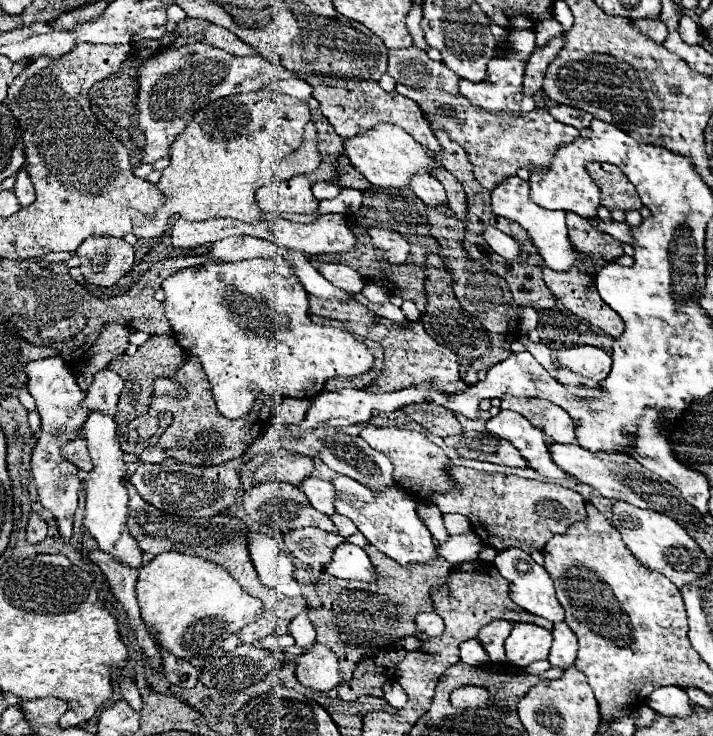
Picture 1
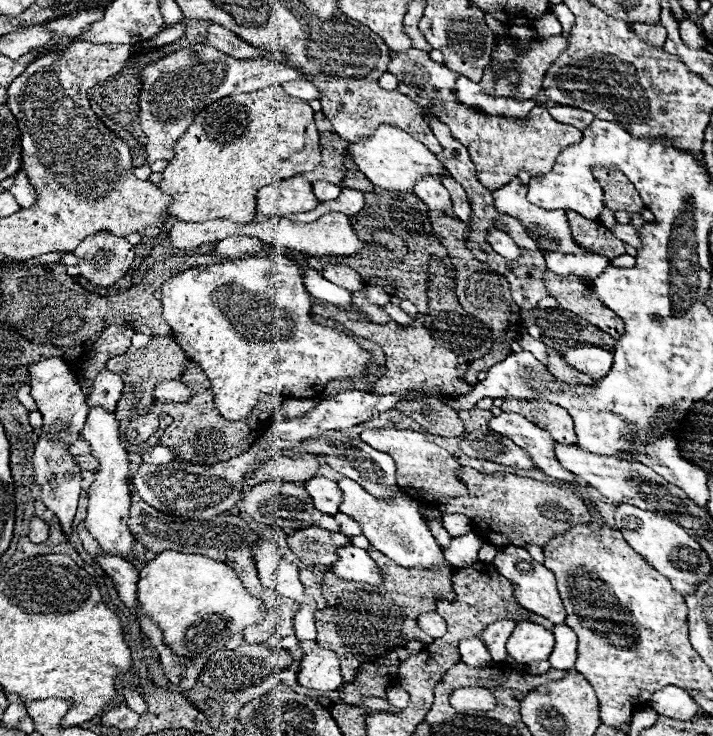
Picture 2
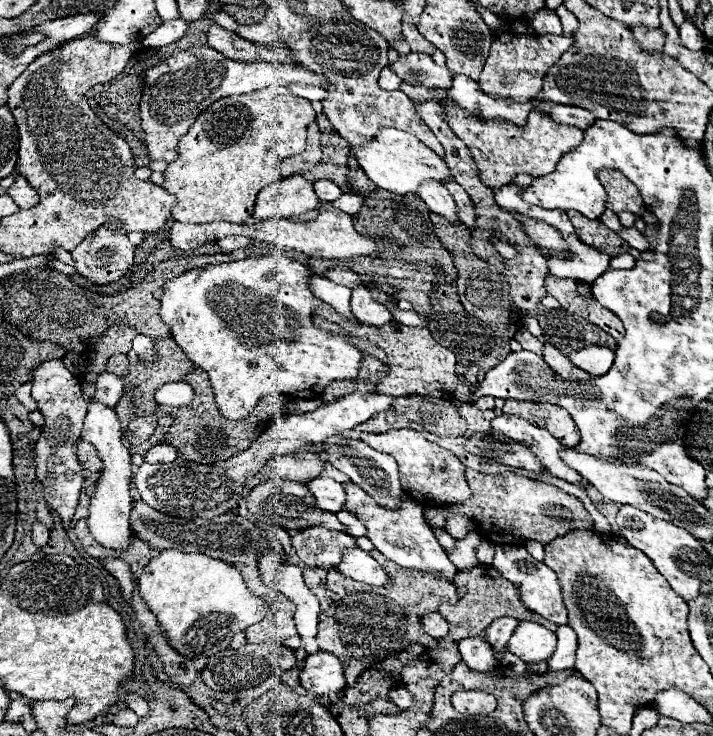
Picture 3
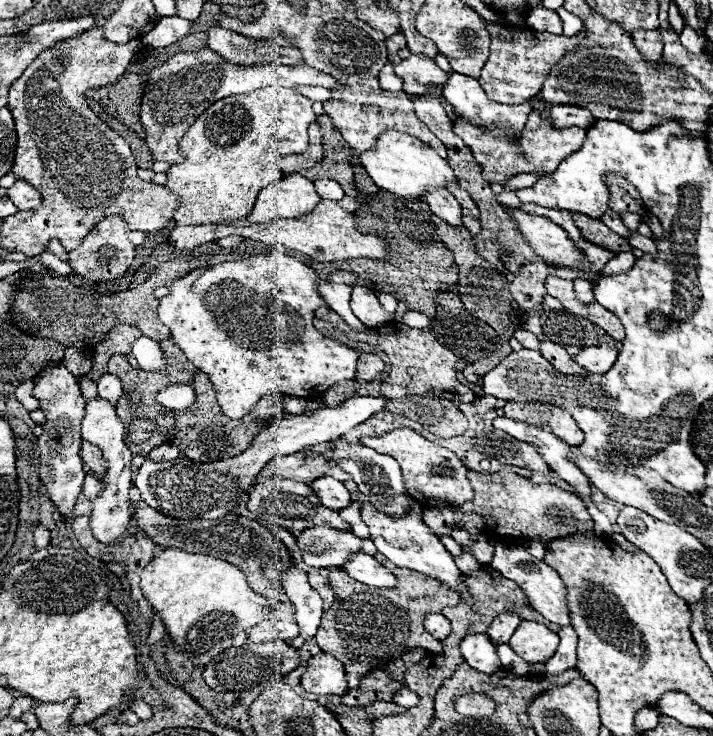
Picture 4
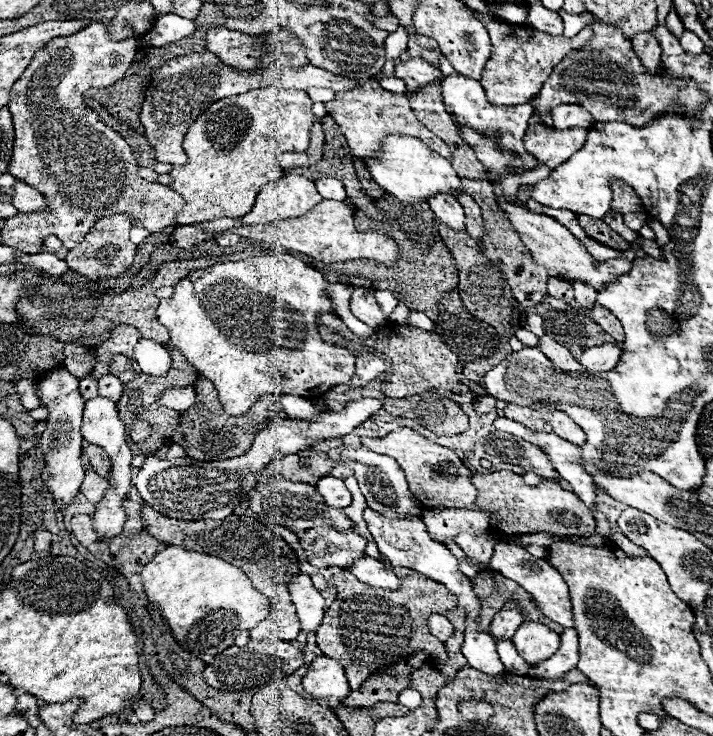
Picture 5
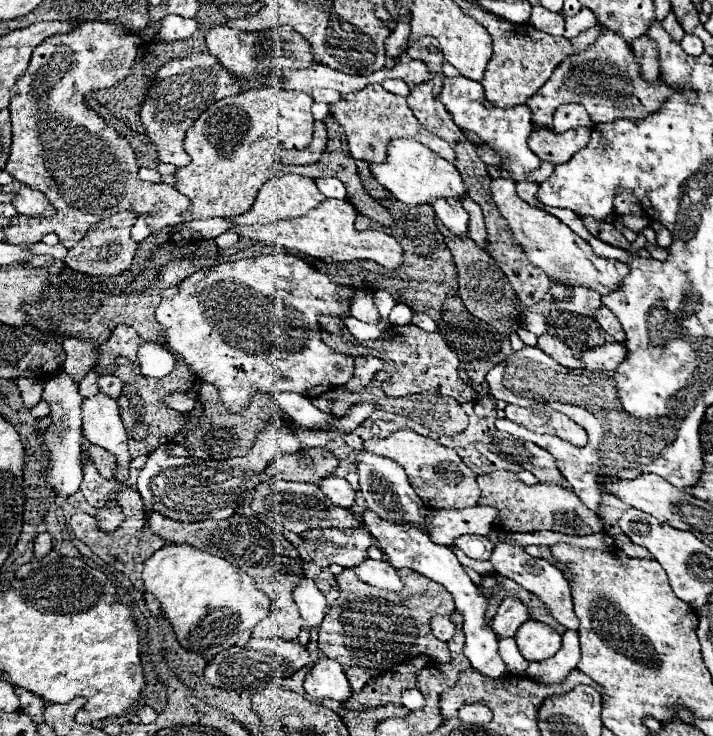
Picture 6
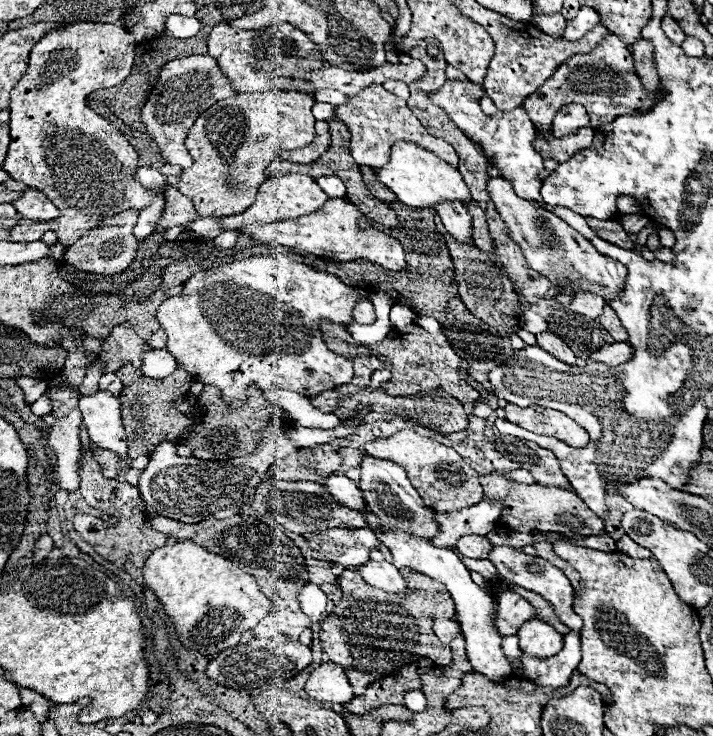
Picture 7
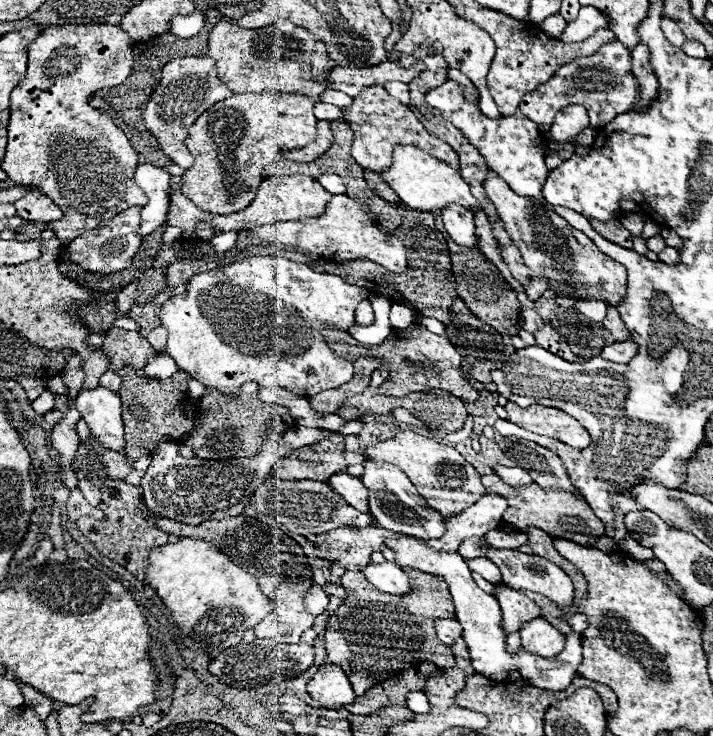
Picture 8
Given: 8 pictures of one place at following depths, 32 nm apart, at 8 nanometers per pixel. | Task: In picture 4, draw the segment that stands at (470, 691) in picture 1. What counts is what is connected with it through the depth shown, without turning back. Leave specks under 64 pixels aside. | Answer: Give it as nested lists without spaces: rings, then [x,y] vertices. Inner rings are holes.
[[[464,694],[464,696],[456,696],[454,698],[454,706],[460,714],[468,716],[468,718],[487,718],[496,707],[494,700],[490,696],[484,694]]]

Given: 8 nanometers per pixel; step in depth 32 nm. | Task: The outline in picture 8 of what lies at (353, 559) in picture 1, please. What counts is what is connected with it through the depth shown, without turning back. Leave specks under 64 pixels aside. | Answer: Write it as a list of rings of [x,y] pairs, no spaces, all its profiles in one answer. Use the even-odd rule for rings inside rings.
[[[368,562],[368,566],[364,566],[360,570],[366,580],[376,586],[382,592],[388,594],[408,594],[410,592],[410,582],[408,576],[404,574],[404,570],[392,562],[384,562],[384,564],[376,564],[376,562]]]

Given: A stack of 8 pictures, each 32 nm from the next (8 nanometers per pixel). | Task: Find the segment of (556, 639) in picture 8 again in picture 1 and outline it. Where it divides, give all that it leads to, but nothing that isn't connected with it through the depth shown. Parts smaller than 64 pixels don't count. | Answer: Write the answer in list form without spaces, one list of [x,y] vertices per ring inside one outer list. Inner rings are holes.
[[[514,624],[510,636],[504,640],[506,660],[512,666],[528,666],[538,660],[546,660],[552,646],[552,632],[534,624]]]

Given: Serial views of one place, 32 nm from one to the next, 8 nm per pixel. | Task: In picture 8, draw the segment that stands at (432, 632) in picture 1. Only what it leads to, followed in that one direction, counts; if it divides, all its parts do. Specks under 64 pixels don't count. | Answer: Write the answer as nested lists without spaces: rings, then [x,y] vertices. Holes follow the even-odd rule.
[[[442,618],[442,620],[436,620],[434,628],[436,628],[438,638],[440,638],[446,646],[452,646],[452,642],[462,636],[462,626],[460,626],[456,620],[444,620],[444,618]]]

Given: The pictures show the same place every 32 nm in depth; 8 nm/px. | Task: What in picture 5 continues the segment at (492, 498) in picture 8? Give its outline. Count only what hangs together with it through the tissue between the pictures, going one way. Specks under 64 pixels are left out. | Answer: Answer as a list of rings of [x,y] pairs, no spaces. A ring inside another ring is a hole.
[[[434,508],[425,509],[423,513],[423,522],[428,528],[428,532],[435,540],[444,542],[446,538],[454,538],[458,532],[470,532],[472,536],[482,536],[488,534],[488,512],[480,510],[458,510],[458,508]]]

